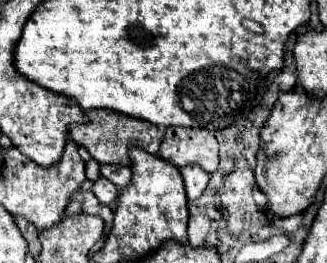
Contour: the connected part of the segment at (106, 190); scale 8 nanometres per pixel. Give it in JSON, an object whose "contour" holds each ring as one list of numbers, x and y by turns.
{"contour":[[100,177,96,183,94,183,94,195,98,197,98,201,100,203,106,203,106,205,112,205,116,199,118,199,118,189,110,183,110,181,106,181,104,177]]}

